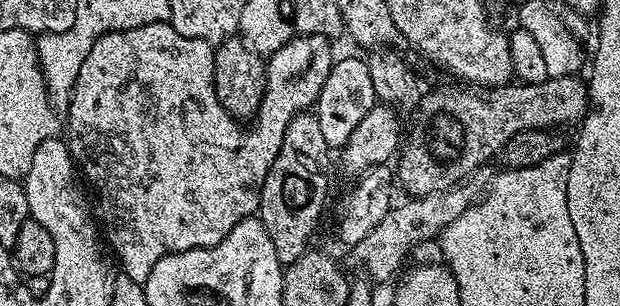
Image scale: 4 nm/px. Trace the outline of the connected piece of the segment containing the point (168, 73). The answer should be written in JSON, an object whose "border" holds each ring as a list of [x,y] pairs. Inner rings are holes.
{"border":[[[171,22],[166,23],[151,23],[150,25],[142,25],[138,29],[126,29],[125,31],[109,31],[104,36],[98,37],[94,41],[93,48],[90,49],[86,55],[86,59],[82,61],[82,67],[78,72],[77,80],[74,81],[72,96],[69,97],[68,108],[66,110],[66,116],[68,116],[68,135],[66,134],[66,142],[68,144],[68,152],[72,155],[73,164],[88,178],[90,186],[96,190],[96,195],[100,198],[100,215],[98,211],[98,219],[103,224],[102,231],[106,236],[106,243],[112,246],[112,251],[116,254],[116,259],[120,262],[119,270],[126,277],[130,277],[130,281],[143,284],[150,277],[150,269],[154,269],[154,265],[158,265],[158,261],[162,257],[167,255],[173,255],[174,253],[182,253],[183,251],[189,251],[190,249],[198,249],[199,247],[213,247],[227,237],[230,233],[230,229],[234,229],[234,225],[238,225],[238,221],[243,219],[251,219],[260,210],[260,190],[262,185],[266,181],[266,173],[270,169],[270,165],[274,165],[274,157],[278,157],[278,149],[282,149],[282,137],[286,137],[286,128],[290,125],[292,118],[302,111],[309,110],[315,104],[316,99],[322,93],[322,85],[326,85],[326,77],[330,73],[334,62],[334,54],[332,55],[333,44],[324,35],[302,35],[297,34],[291,39],[282,49],[275,51],[267,60],[266,66],[268,69],[268,76],[266,77],[266,89],[264,90],[264,105],[262,108],[262,120],[264,119],[264,127],[260,127],[257,131],[243,131],[241,124],[237,120],[232,118],[230,113],[226,113],[226,109],[222,109],[222,105],[218,101],[216,96],[216,86],[214,85],[214,47],[213,44],[202,41],[201,39],[195,39],[194,37],[182,37],[182,33],[178,33],[172,28]]]}

